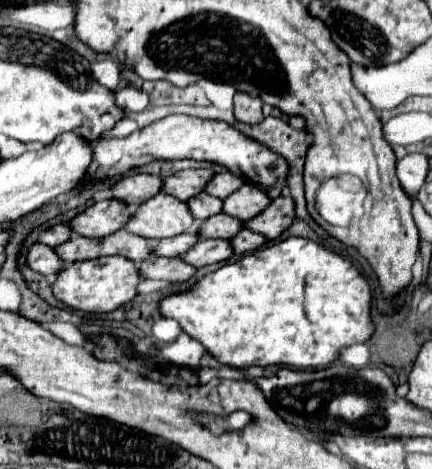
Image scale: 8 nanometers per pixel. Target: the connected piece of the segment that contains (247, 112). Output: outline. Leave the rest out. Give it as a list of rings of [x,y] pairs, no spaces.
[[[238,92],[234,96],[234,118],[244,124],[260,124],[264,120],[262,100],[246,92]]]

